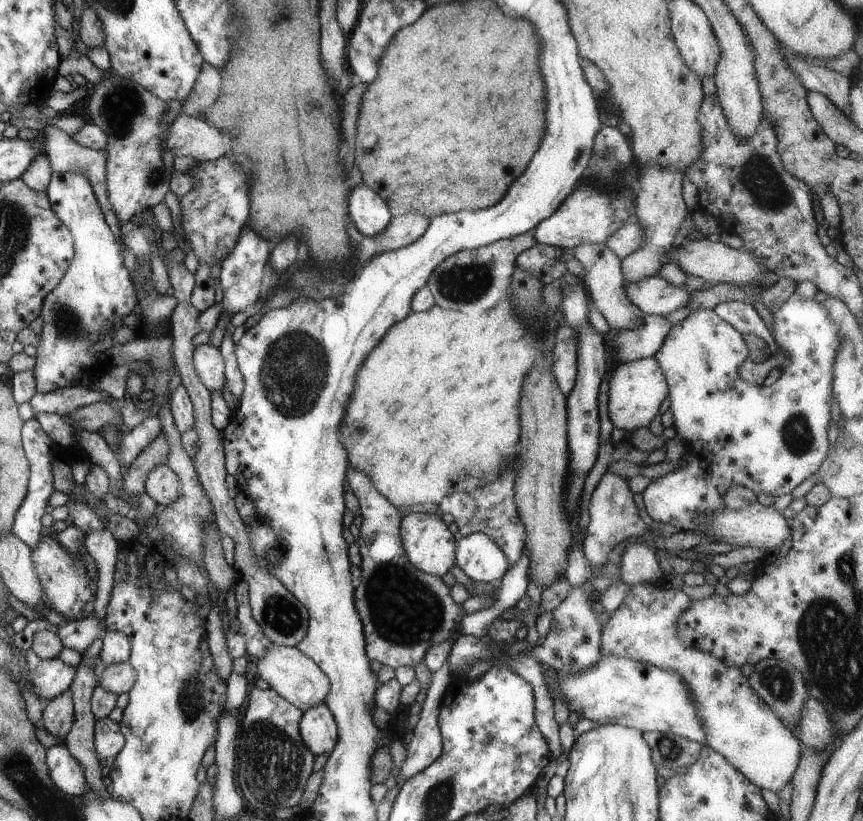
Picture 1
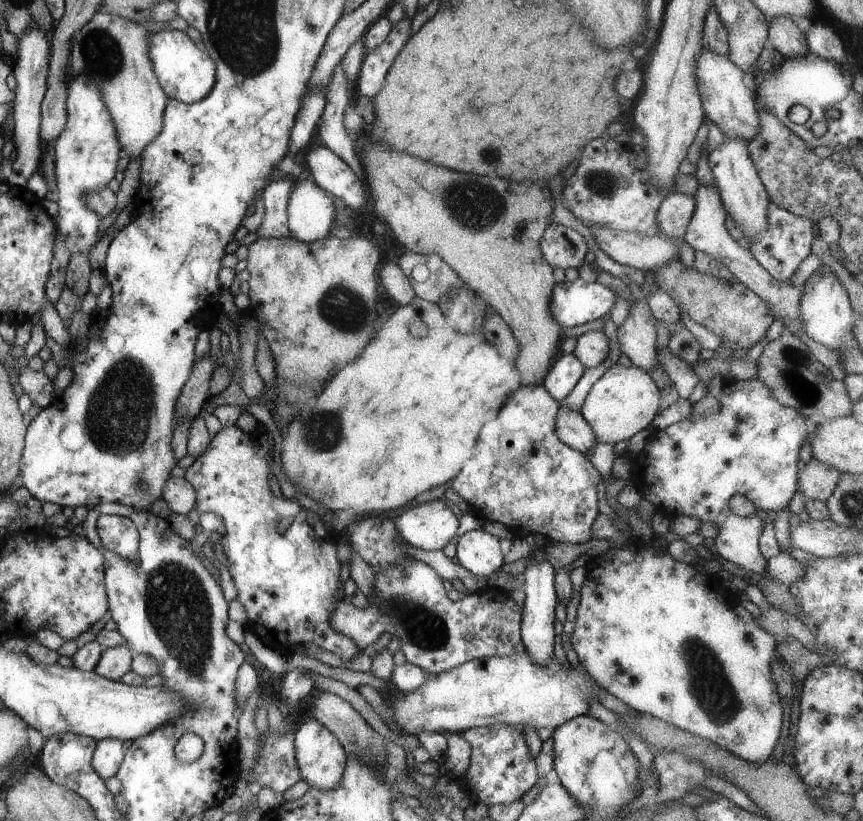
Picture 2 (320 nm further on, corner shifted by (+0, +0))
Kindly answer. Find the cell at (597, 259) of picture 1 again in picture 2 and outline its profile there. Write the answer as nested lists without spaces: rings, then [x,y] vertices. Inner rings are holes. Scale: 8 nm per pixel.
[[[662,347],[658,355],[657,360],[676,386],[679,397],[688,399],[699,381],[699,376],[694,372],[693,366],[682,358],[674,356],[666,347]]]

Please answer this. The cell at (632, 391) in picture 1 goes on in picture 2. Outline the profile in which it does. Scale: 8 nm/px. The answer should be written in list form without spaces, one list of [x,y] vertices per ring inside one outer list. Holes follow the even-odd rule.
[[[616,363],[592,386],[579,414],[592,426],[599,443],[616,445],[645,430],[659,414],[661,400],[660,390],[648,372]]]

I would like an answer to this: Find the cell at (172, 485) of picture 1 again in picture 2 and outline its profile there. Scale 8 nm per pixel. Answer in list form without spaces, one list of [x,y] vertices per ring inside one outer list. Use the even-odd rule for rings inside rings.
[[[170,477],[164,486],[163,501],[168,504],[175,516],[193,516],[195,506],[198,502],[195,488],[184,478]]]

